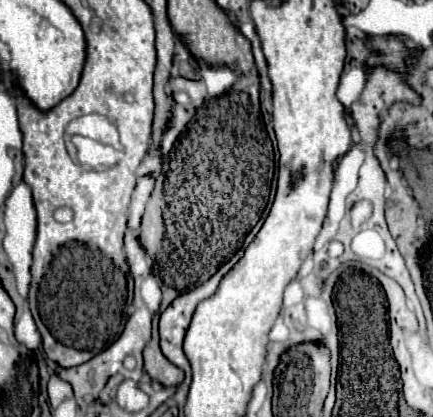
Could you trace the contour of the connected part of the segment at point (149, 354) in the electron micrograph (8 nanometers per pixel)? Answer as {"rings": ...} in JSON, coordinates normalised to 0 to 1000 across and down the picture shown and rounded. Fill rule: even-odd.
{"rings":[[[349,813],[330,837],[330,866],[335,866],[335,890],[376,923],[413,923],[423,914],[423,890],[413,890],[413,880],[404,880],[381,861],[363,813]]]}

